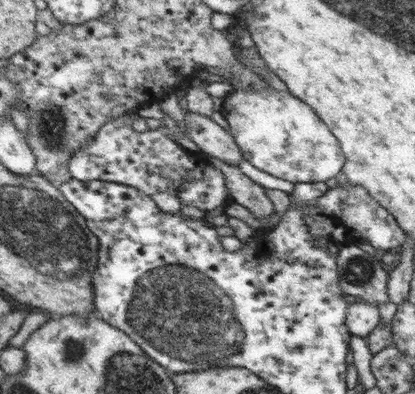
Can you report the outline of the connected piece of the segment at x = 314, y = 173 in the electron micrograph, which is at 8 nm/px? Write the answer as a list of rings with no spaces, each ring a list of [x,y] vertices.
[[[269,86],[257,91],[238,88],[223,99],[219,112],[229,122],[244,159],[259,171],[294,184],[326,182],[342,171],[345,156],[337,138],[299,97]]]

